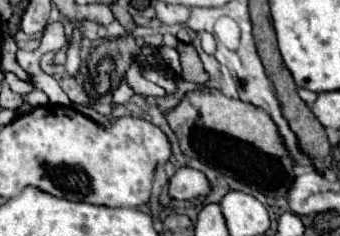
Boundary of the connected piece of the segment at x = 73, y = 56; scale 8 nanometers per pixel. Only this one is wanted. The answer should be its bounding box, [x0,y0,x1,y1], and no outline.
[67,43,81,71]

